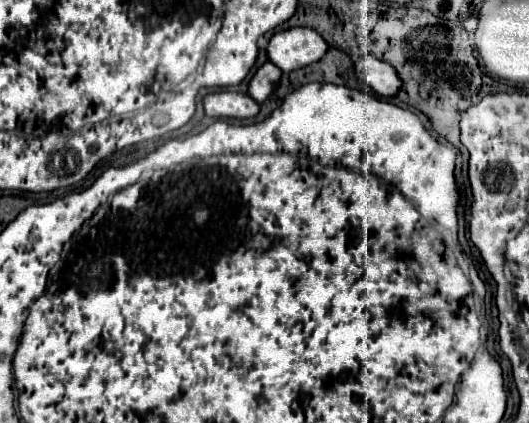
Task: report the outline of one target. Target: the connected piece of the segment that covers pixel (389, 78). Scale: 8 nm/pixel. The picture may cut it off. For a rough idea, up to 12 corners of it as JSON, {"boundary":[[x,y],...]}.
{"boundary":[[365,55],[355,73],[373,92],[395,97],[401,89],[397,71]]}

